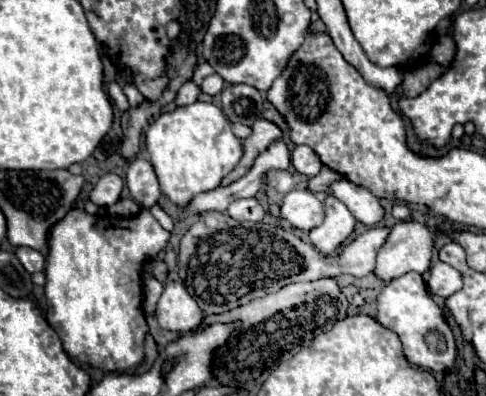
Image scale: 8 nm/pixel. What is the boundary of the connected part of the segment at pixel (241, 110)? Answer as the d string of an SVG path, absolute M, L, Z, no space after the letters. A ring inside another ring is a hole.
M228 85L222 91L222 109L232 123L250 127L262 115L262 93L250 85Z

